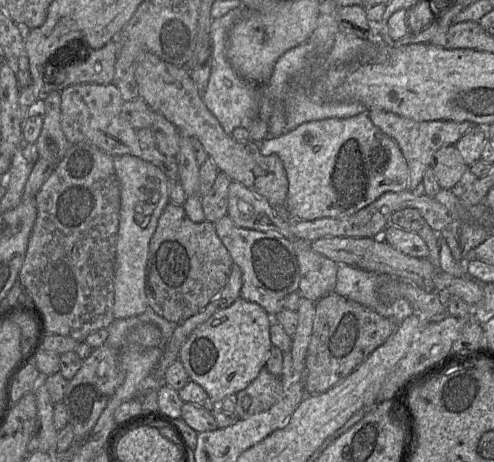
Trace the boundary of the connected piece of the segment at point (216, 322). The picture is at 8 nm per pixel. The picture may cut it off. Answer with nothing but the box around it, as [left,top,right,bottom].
[178,296,273,405]

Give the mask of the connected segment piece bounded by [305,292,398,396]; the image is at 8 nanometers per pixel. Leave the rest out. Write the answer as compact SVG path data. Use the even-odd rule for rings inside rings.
M335 292L321 297L315 305L312 335L306 353L305 396L321 394L343 381L376 348L387 341L397 326L393 320Z

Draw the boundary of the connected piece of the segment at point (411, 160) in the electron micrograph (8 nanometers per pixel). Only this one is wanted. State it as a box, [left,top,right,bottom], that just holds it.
[369,110,476,190]

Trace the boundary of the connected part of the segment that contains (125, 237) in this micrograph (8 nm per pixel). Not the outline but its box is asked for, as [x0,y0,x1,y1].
[113,154,170,319]

